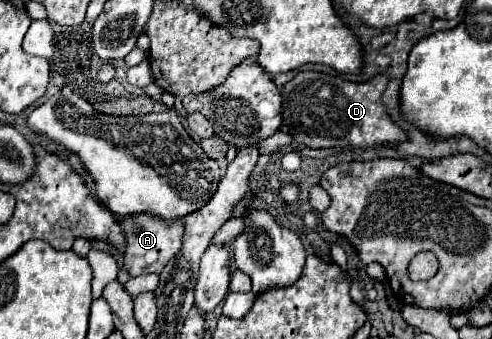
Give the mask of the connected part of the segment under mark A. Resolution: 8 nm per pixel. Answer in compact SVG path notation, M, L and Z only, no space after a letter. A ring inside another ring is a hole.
M130 214L118 220L124 236L126 236L126 252L124 252L124 266L130 272L130 276L150 274L150 272L162 272L162 268L176 256L176 252L182 248L182 236L184 236L184 222L182 218L164 220L154 214Z

